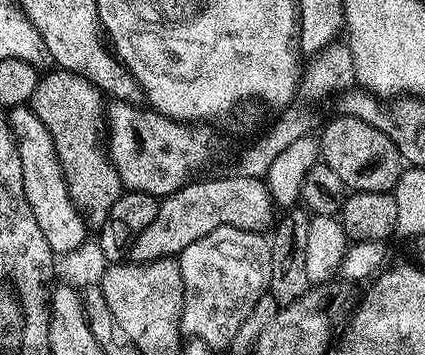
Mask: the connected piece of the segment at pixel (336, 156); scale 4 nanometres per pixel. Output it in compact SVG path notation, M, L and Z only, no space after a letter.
M337 115L334 121L324 122L325 130L319 133L319 157L339 179L343 179L346 190L362 193L363 191L393 191L399 182L403 162L395 143L383 131L355 119Z

